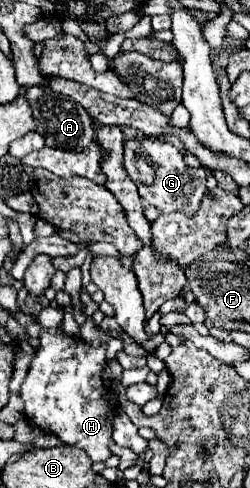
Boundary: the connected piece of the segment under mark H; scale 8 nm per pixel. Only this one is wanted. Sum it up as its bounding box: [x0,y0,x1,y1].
[20,328,116,462]

